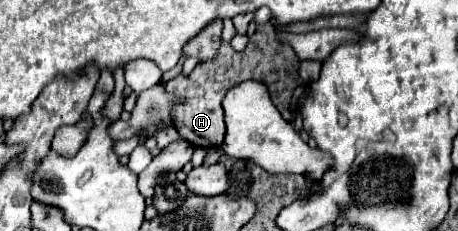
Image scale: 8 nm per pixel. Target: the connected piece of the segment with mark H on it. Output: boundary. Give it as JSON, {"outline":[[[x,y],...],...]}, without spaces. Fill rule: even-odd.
{"outline":[[[260,25],[256,33],[250,37],[244,51],[234,51],[230,43],[222,41],[216,57],[212,61],[200,61],[190,75],[179,74],[165,83],[166,91],[180,93],[188,97],[188,103],[178,103],[173,110],[173,123],[178,133],[190,141],[194,147],[218,147],[224,141],[224,111],[222,99],[224,95],[240,85],[242,81],[254,79],[268,87],[270,99],[280,109],[282,117],[292,123],[298,111],[298,99],[304,91],[304,85],[296,73],[298,57],[288,43],[276,39],[276,31],[272,25]]]}

